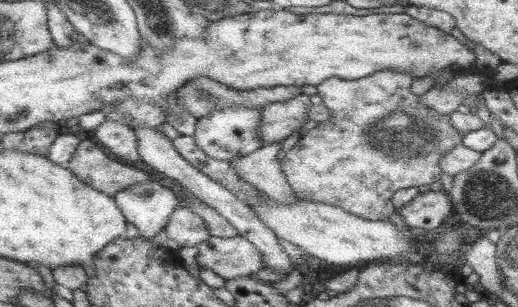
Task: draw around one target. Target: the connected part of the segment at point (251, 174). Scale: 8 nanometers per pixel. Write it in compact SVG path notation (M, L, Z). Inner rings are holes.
M282 142L264 144L253 153L231 160L230 163L242 180L253 184L270 200L292 205L298 198L288 184L280 160L276 159L281 148Z

